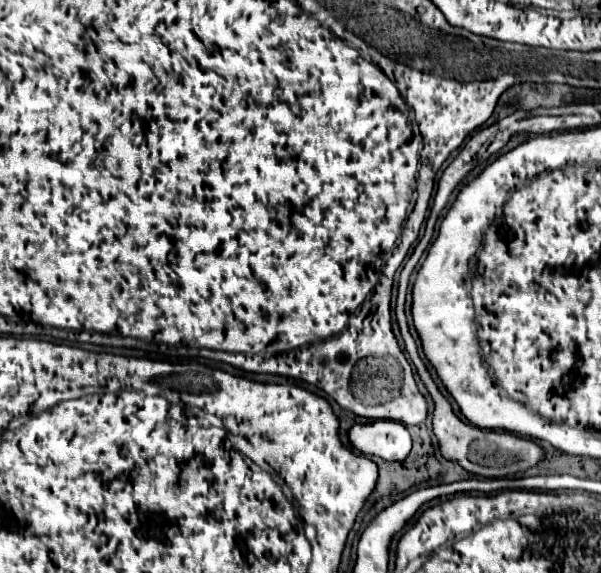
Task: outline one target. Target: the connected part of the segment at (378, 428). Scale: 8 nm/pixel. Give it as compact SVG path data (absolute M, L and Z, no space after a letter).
M376 420L368 424L354 424L348 432L350 442L362 454L384 460L406 460L412 448L410 432L394 420Z

